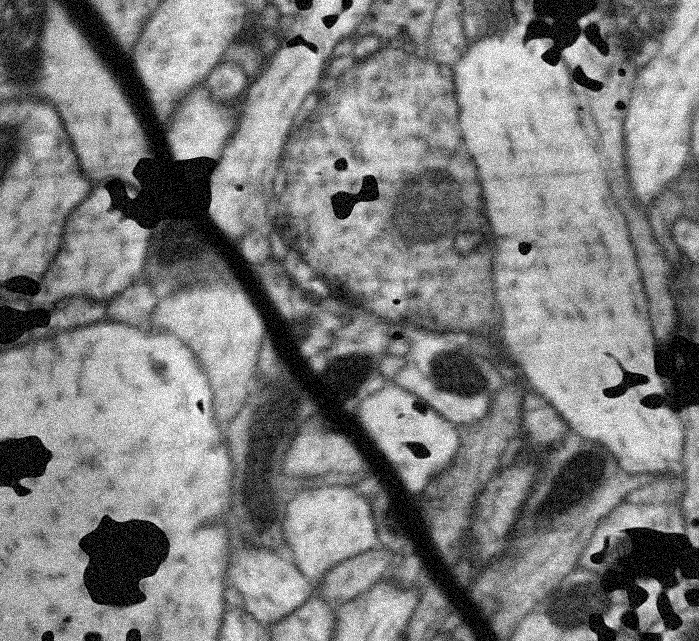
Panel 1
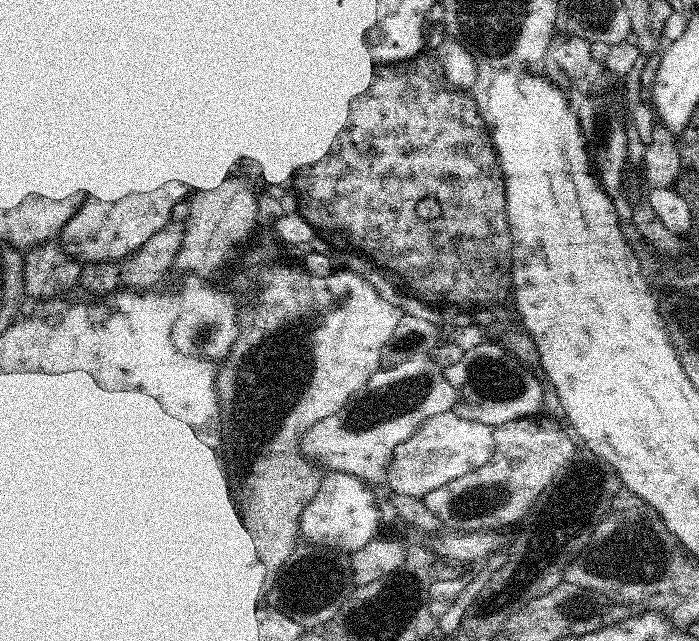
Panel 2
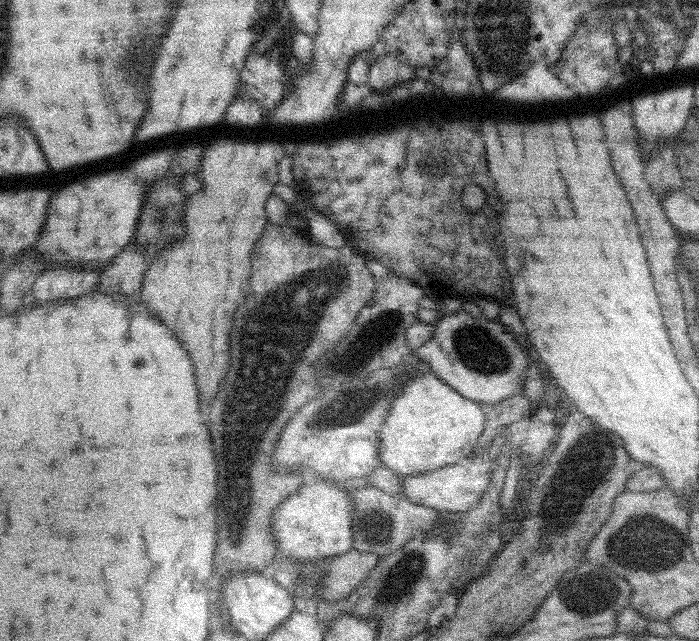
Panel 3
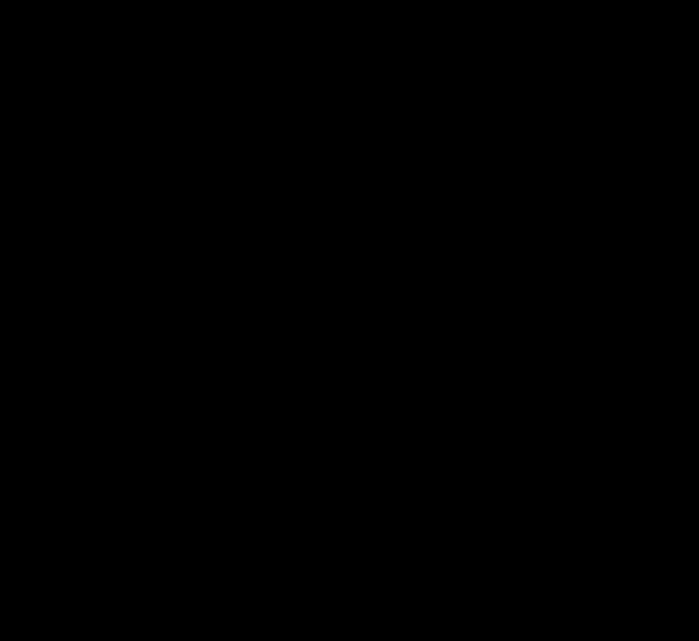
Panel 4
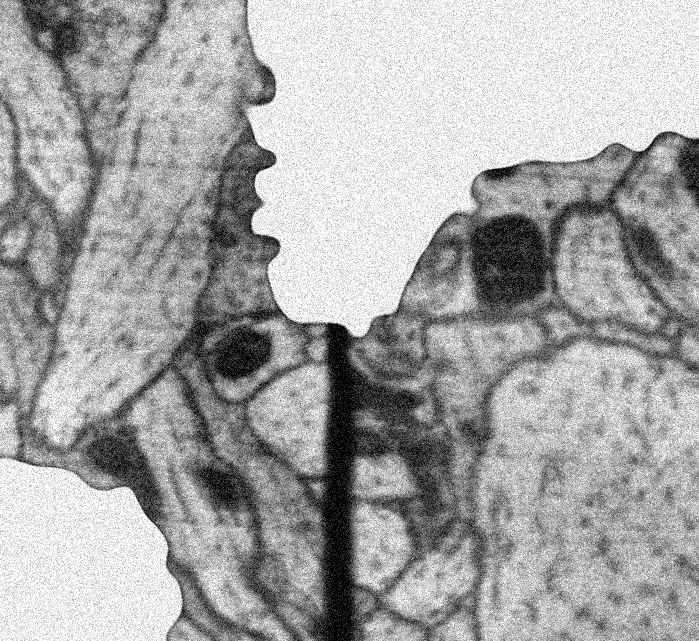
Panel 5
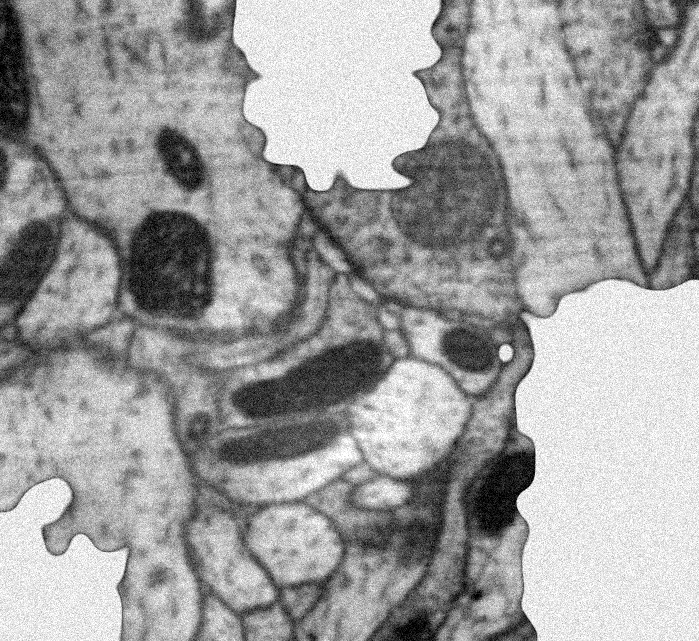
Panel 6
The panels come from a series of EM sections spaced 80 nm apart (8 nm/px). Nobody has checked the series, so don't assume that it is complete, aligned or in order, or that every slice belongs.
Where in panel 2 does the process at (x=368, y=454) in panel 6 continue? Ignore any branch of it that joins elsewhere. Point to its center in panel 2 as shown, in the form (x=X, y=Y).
(x=447, y=446)

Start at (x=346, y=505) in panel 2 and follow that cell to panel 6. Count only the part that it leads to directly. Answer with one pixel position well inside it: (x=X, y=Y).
(x=296, y=545)

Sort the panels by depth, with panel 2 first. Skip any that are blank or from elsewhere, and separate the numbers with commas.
2, 3, 1, 5, 6

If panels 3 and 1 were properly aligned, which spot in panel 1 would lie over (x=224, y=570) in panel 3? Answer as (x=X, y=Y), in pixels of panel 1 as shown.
(x=242, y=564)

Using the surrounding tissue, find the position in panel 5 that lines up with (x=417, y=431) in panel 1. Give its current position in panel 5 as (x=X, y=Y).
(x=282, y=414)

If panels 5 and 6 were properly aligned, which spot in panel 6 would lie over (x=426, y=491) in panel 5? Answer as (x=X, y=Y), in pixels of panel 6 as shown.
(x=241, y=489)

